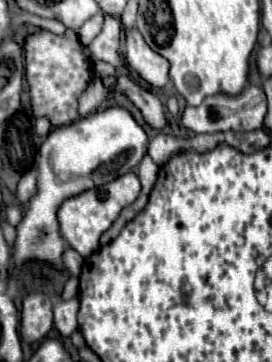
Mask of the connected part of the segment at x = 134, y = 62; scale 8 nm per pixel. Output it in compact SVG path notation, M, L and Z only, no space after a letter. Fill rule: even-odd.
M131 30L125 36L125 58L127 64L151 86L163 88L169 82L169 60L165 60L161 54L153 52L143 36L137 30Z

